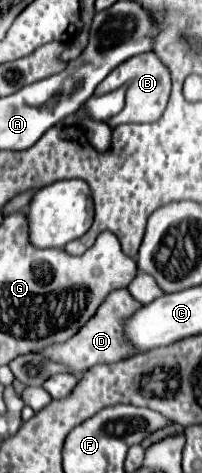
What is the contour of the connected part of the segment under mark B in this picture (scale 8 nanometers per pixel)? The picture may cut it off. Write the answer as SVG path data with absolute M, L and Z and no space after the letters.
M140 53L136 57L130 57L128 61L122 61L120 67L114 69L114 73L108 73L108 77L96 87L94 95L106 95L120 87L126 87L126 109L108 119L110 127L122 123L154 123L162 117L170 97L170 75L162 61L154 57L154 53Z

